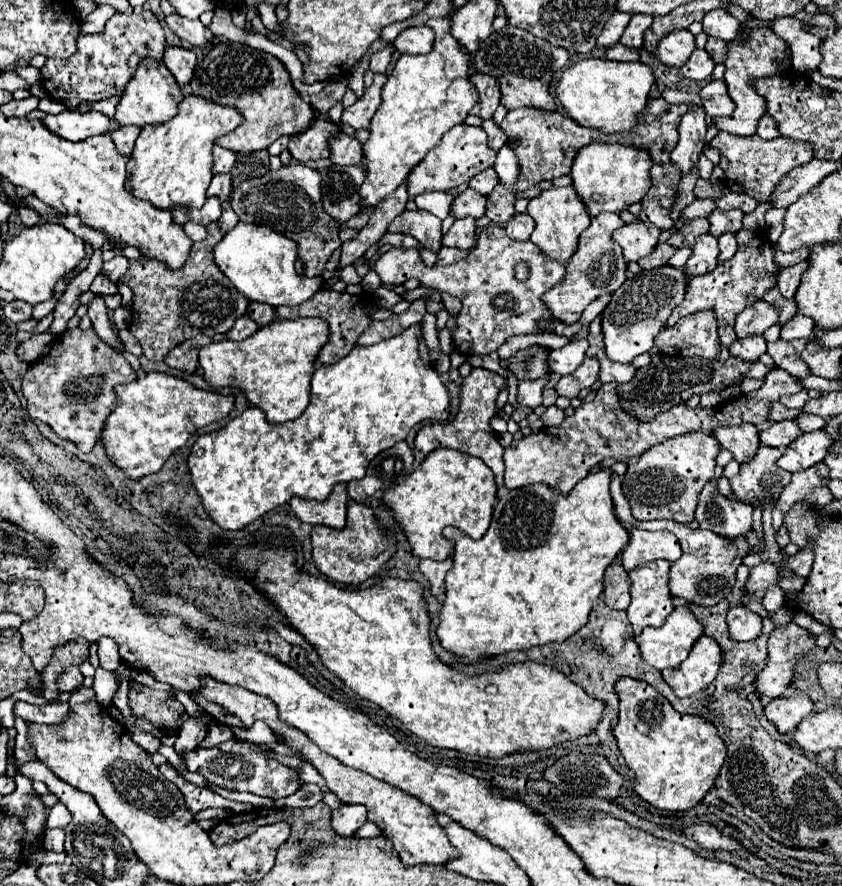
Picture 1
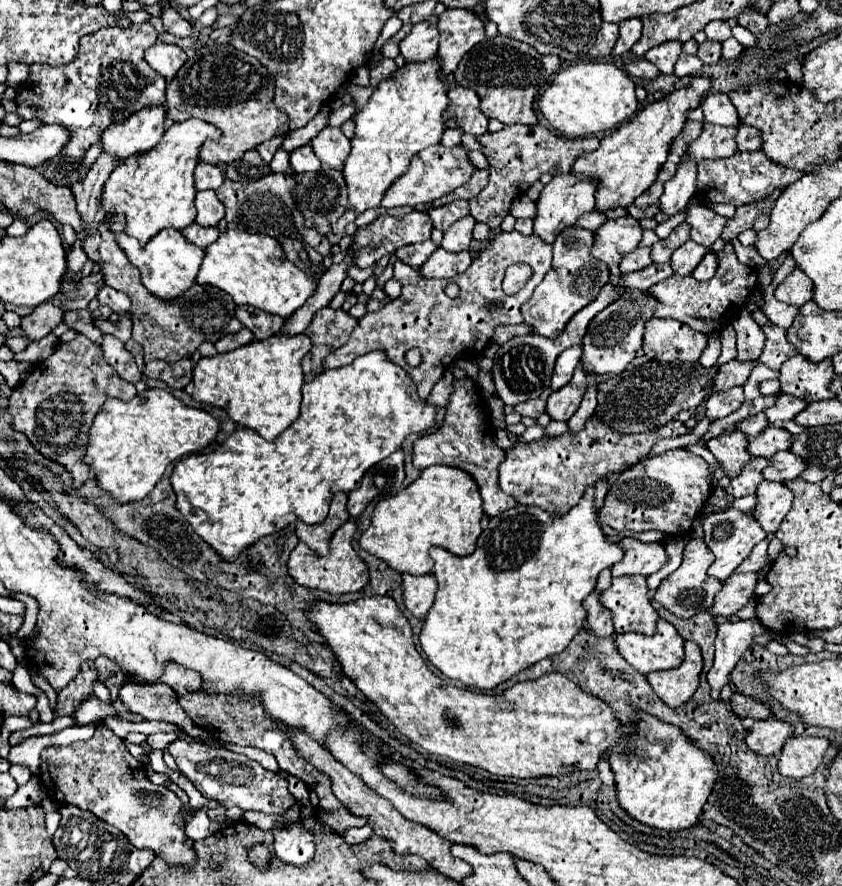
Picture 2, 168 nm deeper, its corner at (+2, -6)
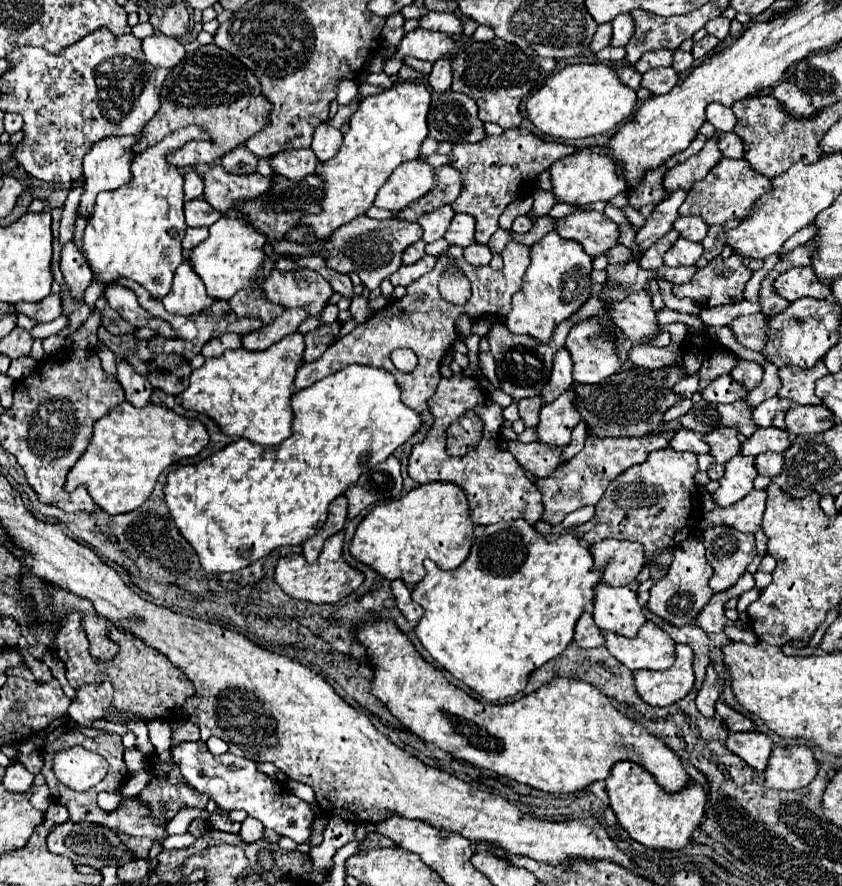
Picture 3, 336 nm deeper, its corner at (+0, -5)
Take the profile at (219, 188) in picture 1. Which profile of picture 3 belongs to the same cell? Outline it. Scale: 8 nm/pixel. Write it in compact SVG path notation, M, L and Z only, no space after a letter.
M194 198L184 204L184 216L188 226L210 226L222 216L222 212L212 210L212 206L208 206L202 198Z

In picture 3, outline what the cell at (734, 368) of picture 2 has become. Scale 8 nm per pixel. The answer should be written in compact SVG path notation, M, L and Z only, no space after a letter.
M720 376L702 390L702 398L706 402L730 404L730 402L742 400L744 396L746 396L746 390L742 386L736 386L736 382L732 382L732 376Z

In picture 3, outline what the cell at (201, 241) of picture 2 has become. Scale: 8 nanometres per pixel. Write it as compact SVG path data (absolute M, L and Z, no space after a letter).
M200 226L200 228L186 228L186 238L182 242L184 256L188 256L192 252L192 248L198 246L206 236L208 236L208 228L204 228L204 226Z

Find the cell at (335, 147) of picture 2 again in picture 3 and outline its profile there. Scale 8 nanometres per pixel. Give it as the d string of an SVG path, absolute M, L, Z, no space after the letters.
M324 122L316 126L310 148L320 162L326 162L328 158L332 158L332 154L336 154L336 148L340 148L340 142L342 142L342 132L332 128L328 122Z

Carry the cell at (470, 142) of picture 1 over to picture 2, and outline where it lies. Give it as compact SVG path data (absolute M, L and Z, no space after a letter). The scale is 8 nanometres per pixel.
M438 143L438 145L428 147L426 151L420 151L418 155L414 155L414 163L410 163L410 171L406 171L406 175L402 175L402 179L398 179L398 183L394 183L394 187L390 187L390 191L386 191L386 195L382 199L382 207L386 207L386 209L402 207L402 205L416 207L420 203L436 201L442 195L454 191L456 187L468 183L474 171L478 171L478 167L470 161L464 145L444 147L442 143Z

